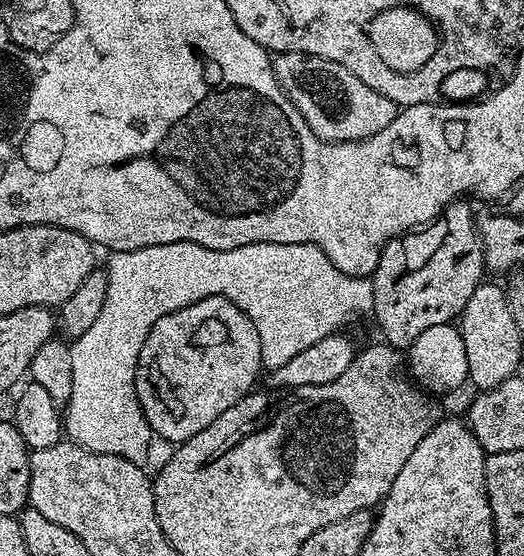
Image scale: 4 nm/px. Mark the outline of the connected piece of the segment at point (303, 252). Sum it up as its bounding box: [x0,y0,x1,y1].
[64,243,374,466]

